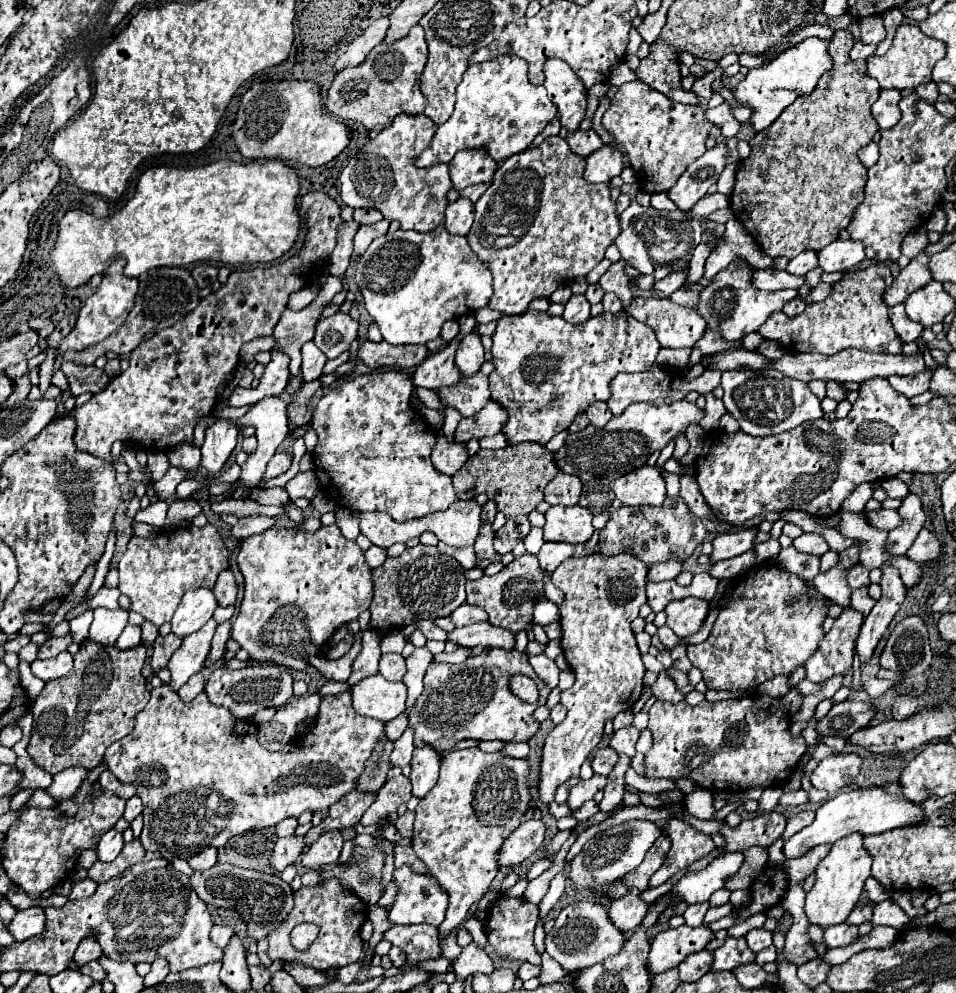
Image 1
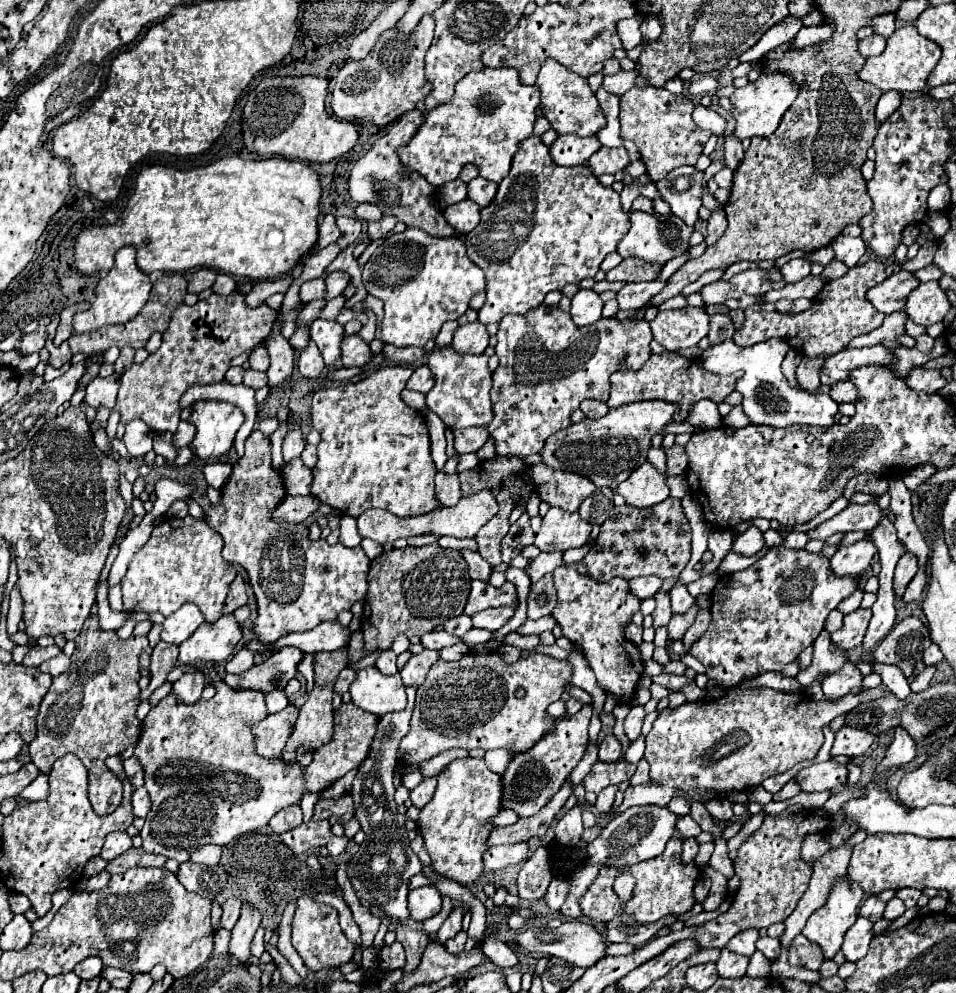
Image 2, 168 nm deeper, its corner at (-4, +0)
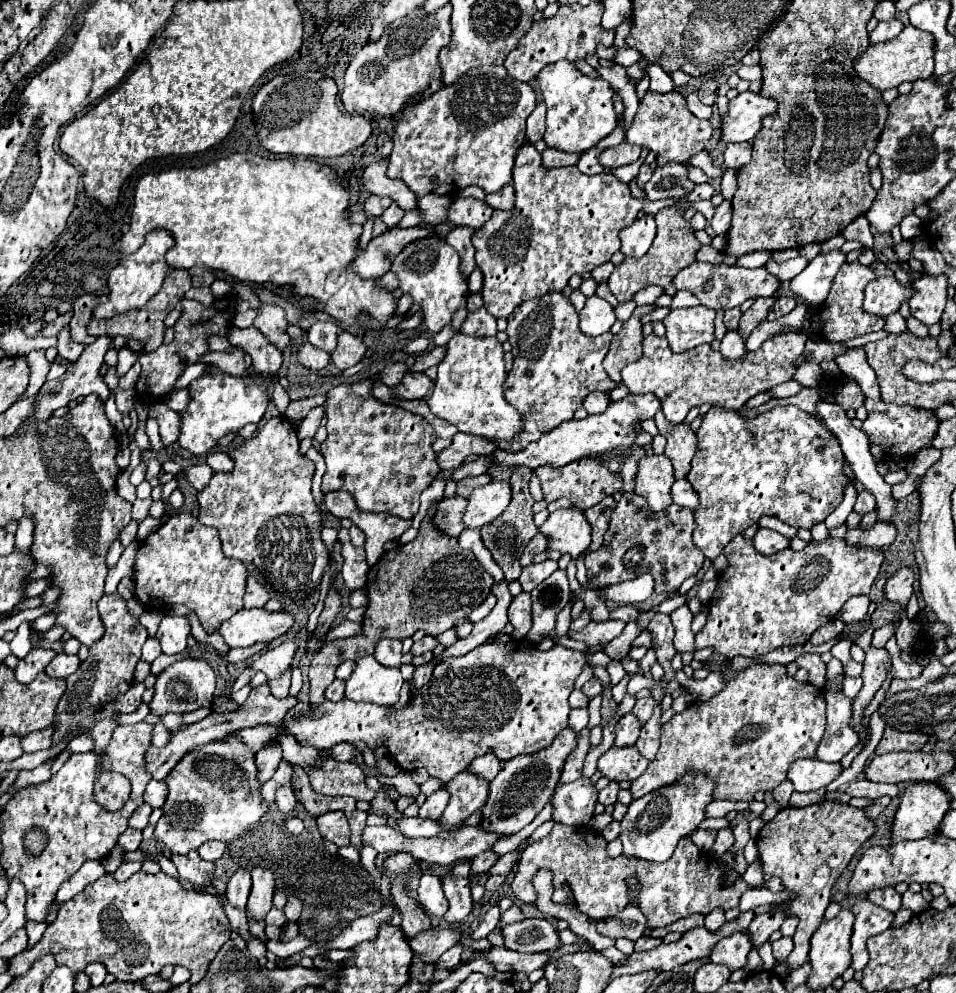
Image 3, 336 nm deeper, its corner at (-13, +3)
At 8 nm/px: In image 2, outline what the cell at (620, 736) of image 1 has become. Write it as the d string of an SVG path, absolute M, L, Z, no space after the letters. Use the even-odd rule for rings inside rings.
M633 705L627 719L625 719L625 733L629 737L629 741L635 741L639 735L641 735L641 725L643 725L643 717L645 717L645 711L643 707L639 705Z

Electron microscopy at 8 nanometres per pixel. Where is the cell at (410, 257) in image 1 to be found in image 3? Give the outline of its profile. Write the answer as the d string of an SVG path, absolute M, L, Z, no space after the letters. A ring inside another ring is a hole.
M428 236L410 242L402 248L400 254L394 256L390 272L394 272L400 280L402 294L412 296L414 304L422 310L422 326L428 336L438 334L444 326L450 324L452 314L460 308L466 308L466 300L470 296L468 278L460 270L460 254L446 244L444 238Z

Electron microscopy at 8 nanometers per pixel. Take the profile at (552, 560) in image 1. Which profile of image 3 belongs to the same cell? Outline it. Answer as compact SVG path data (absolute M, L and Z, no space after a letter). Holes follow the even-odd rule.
M544 560L540 564L524 566L522 574L518 578L520 584L522 584L522 590L524 592L532 592L540 582L544 582L544 578L548 578L556 570L558 570L558 562L554 562L554 560Z

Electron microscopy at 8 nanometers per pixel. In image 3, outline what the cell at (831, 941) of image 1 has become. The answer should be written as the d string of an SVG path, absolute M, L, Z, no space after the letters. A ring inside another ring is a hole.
M860 900L852 906L852 912L856 914L856 924L852 932L852 968L862 970L868 962L868 950L866 950L866 940L870 936L882 934L884 930L890 928L894 914L872 904L870 900Z

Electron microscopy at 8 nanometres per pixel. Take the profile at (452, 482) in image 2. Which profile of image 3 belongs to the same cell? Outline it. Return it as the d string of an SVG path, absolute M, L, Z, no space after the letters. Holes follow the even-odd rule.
M462 496L442 498L432 516L432 522L442 534L458 538L458 534L464 530L464 524L462 524L464 510L466 510L466 498Z

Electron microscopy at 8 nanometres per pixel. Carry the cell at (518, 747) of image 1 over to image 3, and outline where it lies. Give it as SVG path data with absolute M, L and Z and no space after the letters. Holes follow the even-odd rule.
M492 752L472 760L472 764L468 766L468 770L472 770L474 774L478 774L478 776L482 776L486 780L492 780L500 772L500 768L502 768L502 760L498 760L496 754L492 754Z

